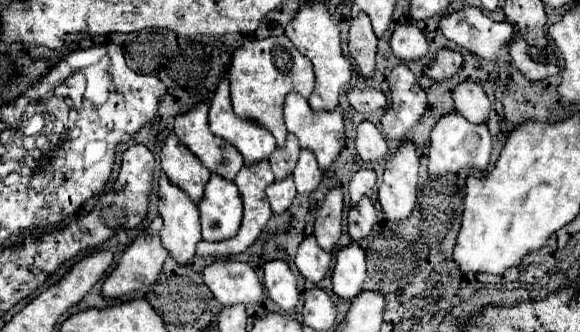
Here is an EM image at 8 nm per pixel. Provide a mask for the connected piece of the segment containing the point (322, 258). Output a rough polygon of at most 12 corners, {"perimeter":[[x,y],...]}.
{"perimeter":[[314,236],[296,252],[298,272],[312,284],[330,272],[332,256]]}

